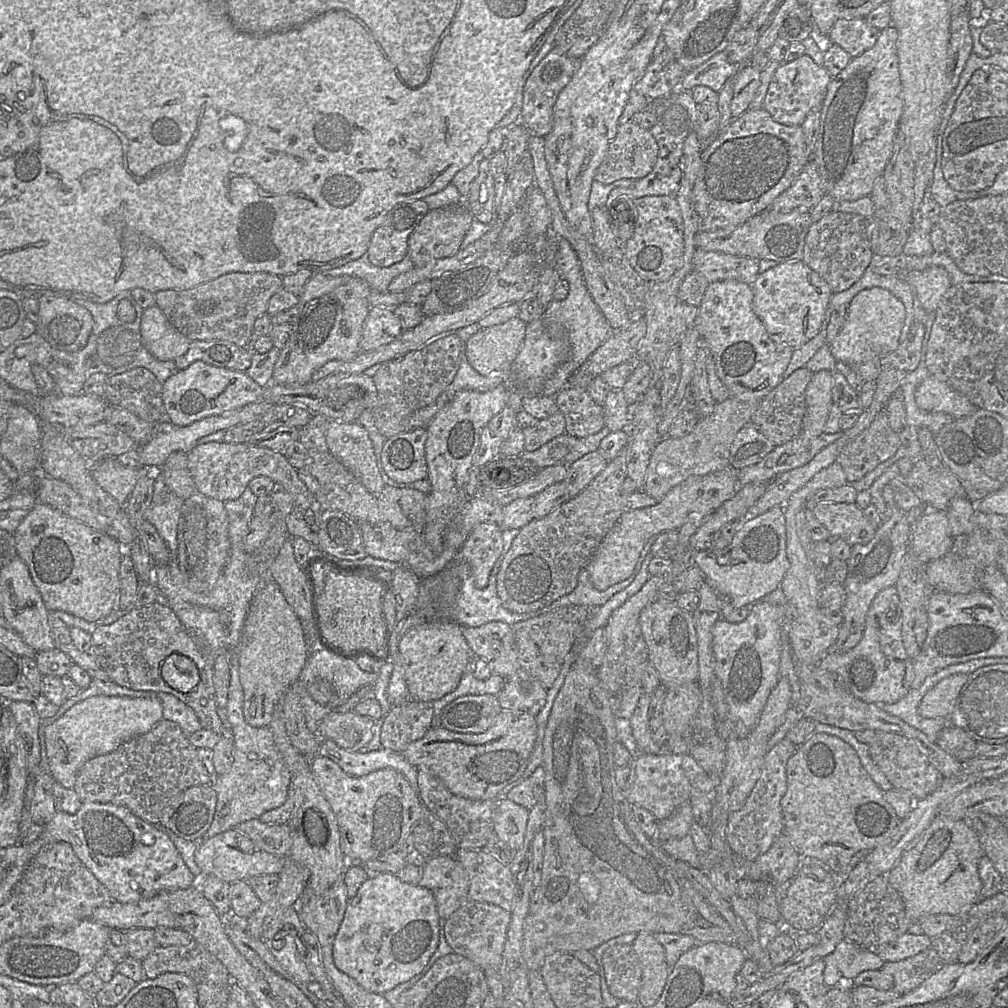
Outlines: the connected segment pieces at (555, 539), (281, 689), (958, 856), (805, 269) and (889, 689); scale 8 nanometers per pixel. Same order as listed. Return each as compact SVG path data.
M624 449L579 494L548 515L532 519L519 529L496 577L497 595L507 610L529 613L570 594L577 585L579 572L588 565L619 518L634 509L654 506L659 502L642 490L623 493L622 484L626 477Z
M264 580L253 596L236 650L245 720L256 728L268 727L280 698L298 680L309 657L301 621L274 580Z
M937 816L887 878L901 894L911 922L917 922L925 914L956 916L980 900L982 881L978 864L984 855L978 835L968 821Z
M790 260L760 273L751 285L753 311L773 341L798 348L816 337L833 292L828 283L803 260Z
M895 586L882 590L872 601L859 643L844 653L826 653L818 667L835 673L850 694L866 703L892 704L907 695L914 670L902 640L902 609Z

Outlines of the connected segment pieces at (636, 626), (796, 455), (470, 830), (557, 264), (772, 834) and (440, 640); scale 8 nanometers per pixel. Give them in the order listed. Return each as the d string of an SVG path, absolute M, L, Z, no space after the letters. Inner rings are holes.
M705 518L692 519L678 530L677 553L672 559L671 572L650 576L637 593L612 612L603 627L606 635L606 654L597 675L611 694L620 696L617 718L630 719L640 697L645 693L641 686L641 665L648 660L648 649L639 623L640 613L648 604L658 599L658 591L663 585L672 583L673 579L683 572L681 571L681 556L688 550L690 537L704 520Z
M822 370L814 373L806 389L806 414L803 421L802 432L793 440L776 447L760 463L745 467L736 472L740 487L751 483L768 483L781 473L804 466L815 455L831 445L844 435L844 431L834 434L824 433L824 427L833 404L832 399L833 372Z
M417 770L417 794L422 804L447 827L458 849L484 849L493 831L497 800L471 800L452 794L436 776Z
M557 239L557 241L553 267L560 277L568 281L569 292L564 300L553 300L541 319L527 324L525 339L513 359L508 379L504 382L512 392L554 396L564 385L567 374L582 364L613 330L587 290L578 255L567 240ZM542 321L553 336L543 333ZM563 331L565 338L562 337ZM565 360L567 362L563 368L551 377Z
M783 739L766 754L761 774L743 807L729 814L726 841L731 852L744 863L750 864L768 851L774 841L784 834L781 799L787 790L786 766L797 750L797 745Z
M450 619L426 622L410 628L398 643L397 663L404 669L410 701L433 702L452 692L473 660L462 626Z

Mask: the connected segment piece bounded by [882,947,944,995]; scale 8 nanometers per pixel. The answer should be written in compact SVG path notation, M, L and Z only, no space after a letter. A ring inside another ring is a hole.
M930 947L901 961L887 961L882 969L893 977L893 989L902 995L917 988L943 966L938 952Z

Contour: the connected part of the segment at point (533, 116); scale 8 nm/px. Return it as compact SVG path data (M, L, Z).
M555 47L539 62L523 87L520 121L528 128L545 137L552 128L553 110L560 91L571 80L580 66L581 58L567 56Z

